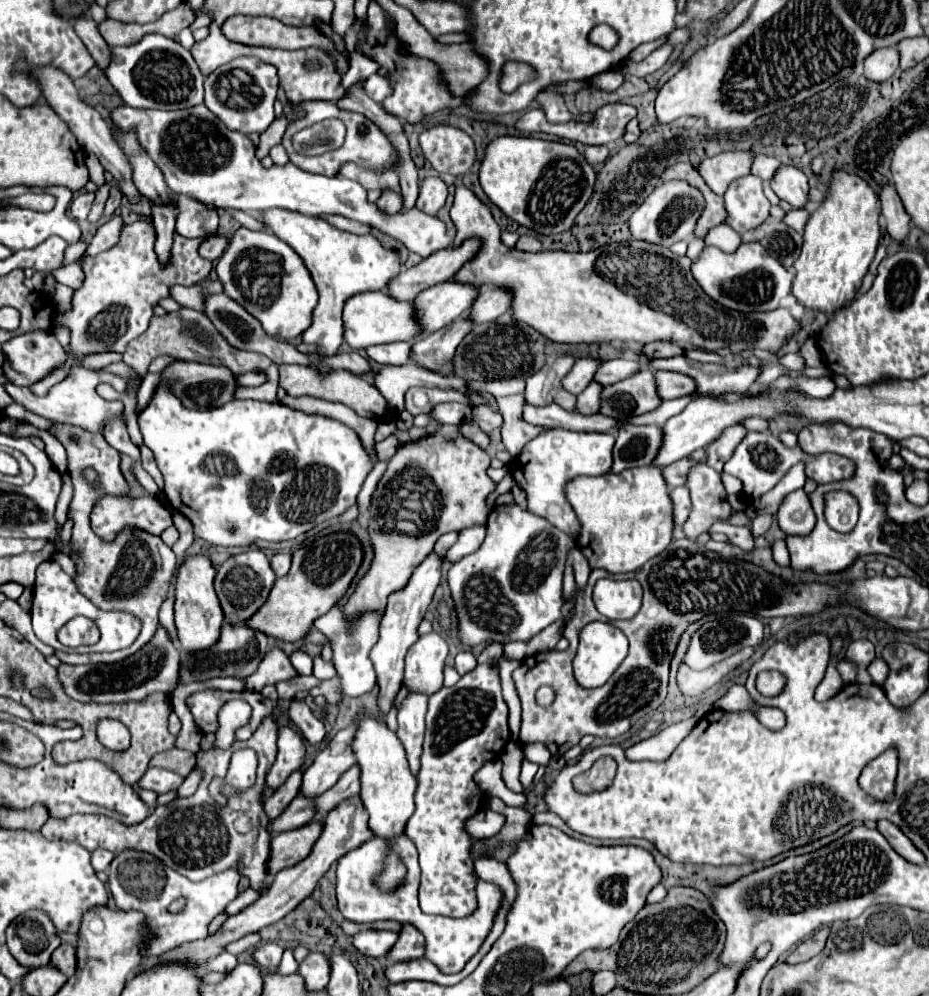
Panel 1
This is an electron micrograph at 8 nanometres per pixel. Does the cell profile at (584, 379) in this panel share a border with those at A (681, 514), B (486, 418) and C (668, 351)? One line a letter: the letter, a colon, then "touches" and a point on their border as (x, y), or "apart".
A: apart
B: apart
C: apart

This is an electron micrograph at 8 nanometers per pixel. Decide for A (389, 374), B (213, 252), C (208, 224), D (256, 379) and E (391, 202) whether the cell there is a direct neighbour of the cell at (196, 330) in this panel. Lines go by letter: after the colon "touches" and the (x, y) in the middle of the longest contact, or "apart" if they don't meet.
A: apart
B: apart
C: apart
D: touches (249, 372)
E: apart

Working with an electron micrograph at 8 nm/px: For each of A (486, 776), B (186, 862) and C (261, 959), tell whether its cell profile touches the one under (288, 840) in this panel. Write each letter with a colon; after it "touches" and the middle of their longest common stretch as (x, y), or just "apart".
A: apart
B: touches (268, 857)
C: apart

